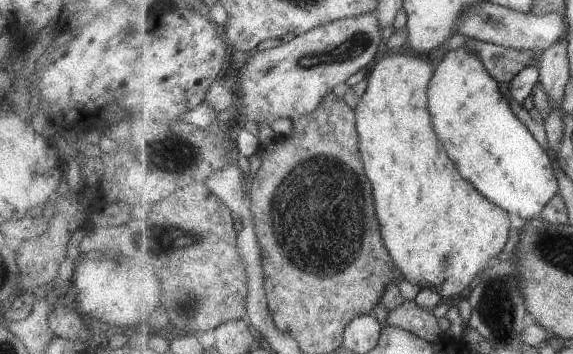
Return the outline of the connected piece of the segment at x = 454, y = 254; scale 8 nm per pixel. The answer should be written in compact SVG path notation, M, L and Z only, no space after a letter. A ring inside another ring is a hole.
M389 52L375 65L370 76L370 88L356 111L364 164L372 184L376 186L376 208L380 214L382 234L394 262L410 282L422 289L437 290L444 298L452 298L472 287L472 282L506 250L512 232L512 218L507 210L484 196L460 174L434 130L428 86L438 67L429 58Z

